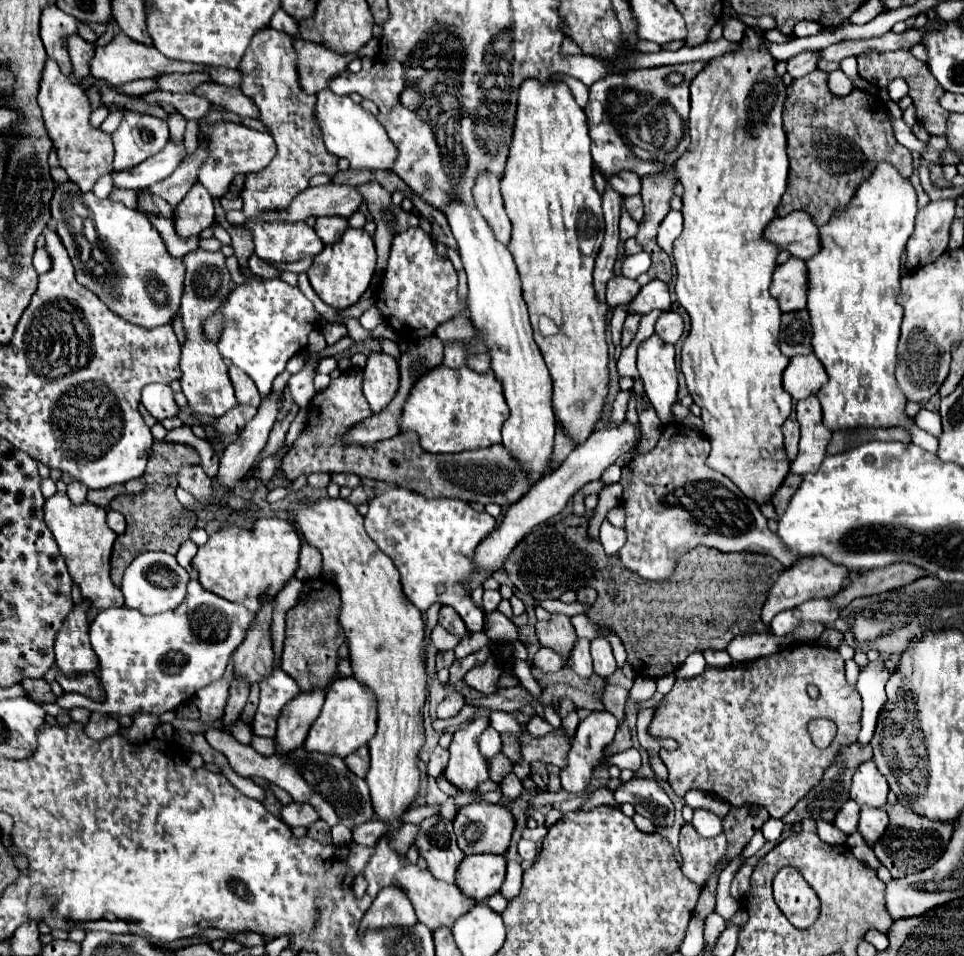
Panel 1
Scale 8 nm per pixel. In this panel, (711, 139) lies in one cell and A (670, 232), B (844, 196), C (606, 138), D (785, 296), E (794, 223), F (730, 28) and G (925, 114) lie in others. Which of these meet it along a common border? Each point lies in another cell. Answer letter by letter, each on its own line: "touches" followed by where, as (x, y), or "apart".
A: touches (679, 234)
B: touches (786, 151)
C: touches (688, 115)
D: touches (772, 294)
E: touches (766, 239)
F: touches (743, 35)
G: apart

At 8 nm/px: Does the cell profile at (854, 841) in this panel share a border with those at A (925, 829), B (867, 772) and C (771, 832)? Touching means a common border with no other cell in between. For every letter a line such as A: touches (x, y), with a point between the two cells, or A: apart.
A: touches (876, 856)
B: apart
C: apart

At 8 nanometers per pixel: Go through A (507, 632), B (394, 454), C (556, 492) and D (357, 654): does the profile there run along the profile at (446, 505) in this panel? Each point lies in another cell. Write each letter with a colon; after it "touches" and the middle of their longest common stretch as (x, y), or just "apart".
A: touches (484, 622)
B: touches (430, 497)
C: touches (477, 548)
D: touches (393, 565)

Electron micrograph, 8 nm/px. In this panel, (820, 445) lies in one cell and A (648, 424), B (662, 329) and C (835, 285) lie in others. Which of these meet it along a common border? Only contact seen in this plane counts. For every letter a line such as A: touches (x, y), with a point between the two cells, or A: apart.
A: apart
B: apart
C: touches (822, 413)

